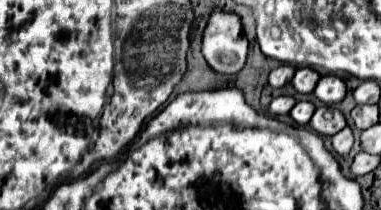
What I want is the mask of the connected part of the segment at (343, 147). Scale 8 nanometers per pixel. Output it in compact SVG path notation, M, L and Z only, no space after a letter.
M343 128L341 132L337 132L333 138L331 138L331 144L333 144L333 150L339 154L339 156L347 156L351 146L353 146L353 134L351 134L351 128Z

